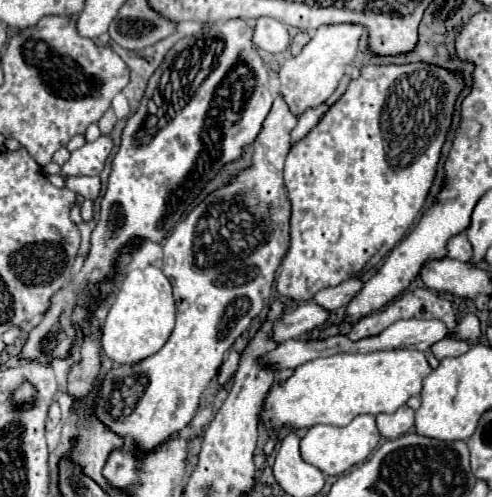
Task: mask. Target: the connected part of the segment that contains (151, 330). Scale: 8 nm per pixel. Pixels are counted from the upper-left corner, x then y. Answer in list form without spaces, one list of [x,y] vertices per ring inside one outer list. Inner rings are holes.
[[[148,265],[146,269],[134,269],[124,277],[118,293],[114,295],[114,303],[102,329],[102,349],[112,361],[134,365],[154,355],[168,341],[174,329],[174,317],[176,309],[172,285],[166,275],[154,265]]]

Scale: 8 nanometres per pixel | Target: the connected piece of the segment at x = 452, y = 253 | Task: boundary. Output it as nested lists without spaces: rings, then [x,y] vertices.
[[[460,233],[448,241],[448,257],[458,261],[470,261],[472,259],[472,245],[466,237],[466,233]]]

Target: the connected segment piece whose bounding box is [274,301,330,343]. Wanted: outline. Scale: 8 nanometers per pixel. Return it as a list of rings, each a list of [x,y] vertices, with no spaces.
[[[314,301],[298,305],[294,311],[284,315],[282,321],[278,321],[274,325],[274,339],[278,343],[282,343],[282,341],[288,341],[288,339],[304,337],[308,331],[322,327],[328,321],[328,317],[330,317],[330,311],[320,307]]]

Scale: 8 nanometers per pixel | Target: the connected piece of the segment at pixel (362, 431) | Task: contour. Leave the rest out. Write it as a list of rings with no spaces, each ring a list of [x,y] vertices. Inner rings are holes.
[[[358,415],[350,425],[346,427],[332,427],[332,425],[314,425],[308,429],[308,433],[302,437],[302,457],[316,465],[326,475],[340,475],[348,471],[352,465],[362,463],[370,451],[378,445],[380,433],[376,427],[376,419],[372,415]]]

